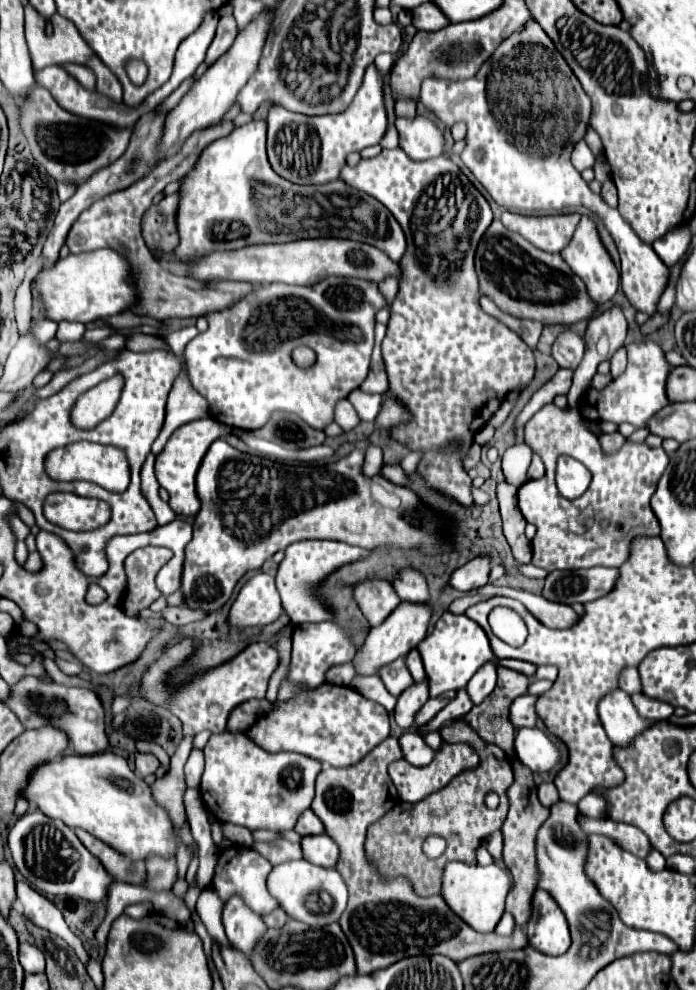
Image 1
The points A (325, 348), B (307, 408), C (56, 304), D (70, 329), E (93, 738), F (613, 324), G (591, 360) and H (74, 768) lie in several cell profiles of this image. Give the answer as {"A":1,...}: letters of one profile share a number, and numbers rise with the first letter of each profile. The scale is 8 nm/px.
{"A":1,"B":1,"C":2,"D":3,"E":4,"F":5,"G":5,"H":6}

